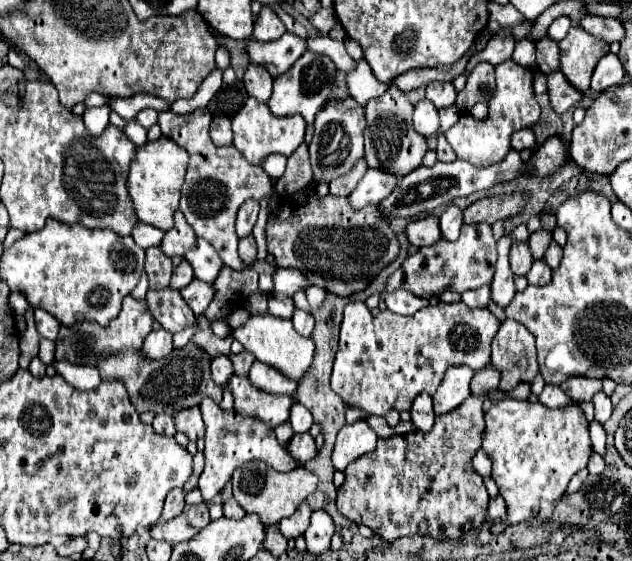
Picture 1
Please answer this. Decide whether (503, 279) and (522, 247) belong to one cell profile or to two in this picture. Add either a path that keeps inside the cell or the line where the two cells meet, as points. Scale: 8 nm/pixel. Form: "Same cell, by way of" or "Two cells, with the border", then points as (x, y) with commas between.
Two cells, with the border (513, 244), (511, 245), (509, 251), (509, 263), (510, 268), (512, 269), (512, 272), (515, 275)

